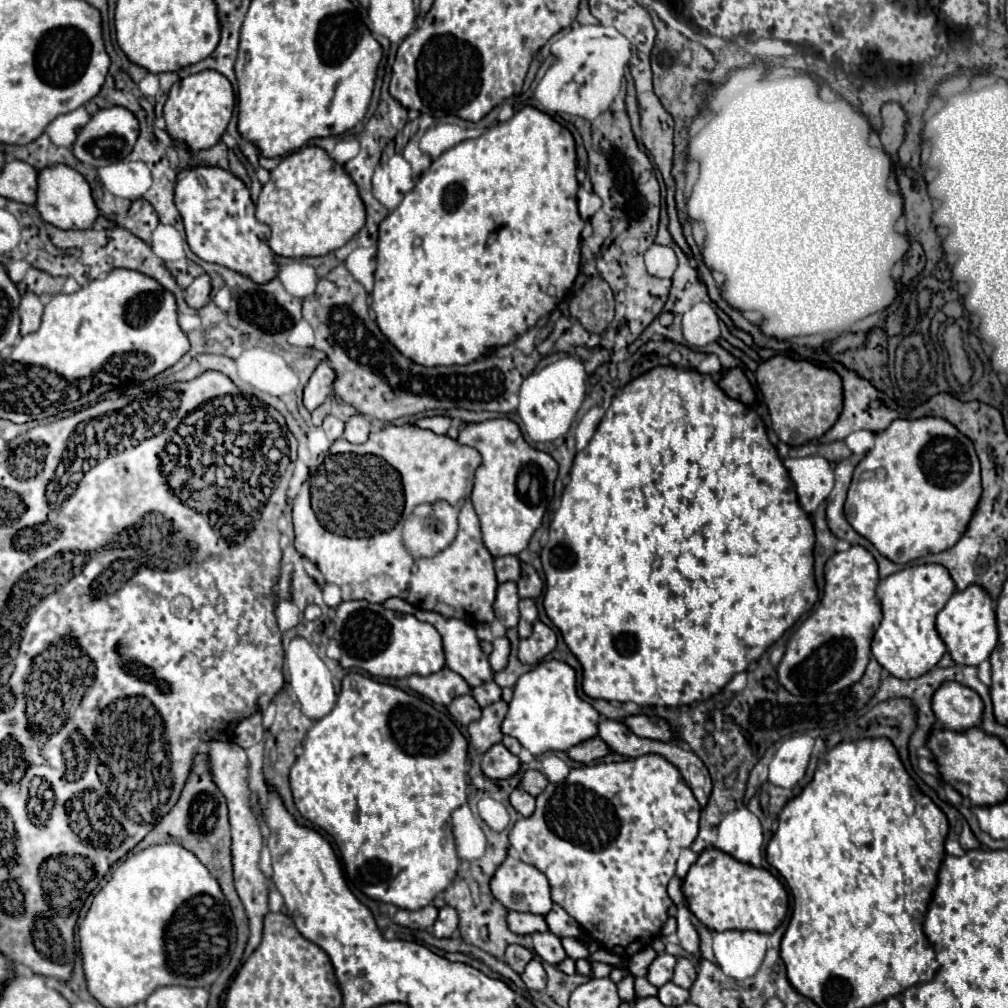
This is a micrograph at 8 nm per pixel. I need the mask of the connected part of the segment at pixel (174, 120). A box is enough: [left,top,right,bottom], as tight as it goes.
[164,70,234,150]

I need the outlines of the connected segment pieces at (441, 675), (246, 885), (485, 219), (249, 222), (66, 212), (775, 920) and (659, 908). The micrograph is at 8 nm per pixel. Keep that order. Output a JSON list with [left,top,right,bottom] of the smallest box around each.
[[408,668,470,706],[208,740,268,958],[372,106,584,366],[174,164,278,282],[36,164,100,230],[684,848,788,932],[510,754,700,958]]

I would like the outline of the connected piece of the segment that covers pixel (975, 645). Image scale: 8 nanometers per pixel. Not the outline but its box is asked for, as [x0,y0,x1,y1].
[936,584,998,666]

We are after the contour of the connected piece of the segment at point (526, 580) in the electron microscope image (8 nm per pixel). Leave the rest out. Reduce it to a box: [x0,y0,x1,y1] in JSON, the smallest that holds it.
[518,564,544,600]

